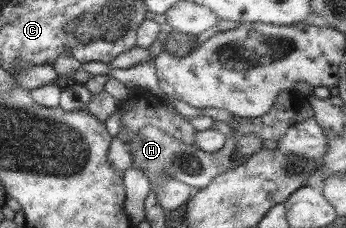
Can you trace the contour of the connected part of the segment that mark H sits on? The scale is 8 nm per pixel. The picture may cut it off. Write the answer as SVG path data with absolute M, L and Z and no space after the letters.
M148 124L139 132L131 134L126 142L131 157L131 167L135 167L146 177L150 183L155 183L159 175L175 178L176 181L184 182L195 191L202 189L215 175L232 169L234 161L228 159L230 141L214 153L204 153L193 143L185 144L175 137L164 133L161 129Z

